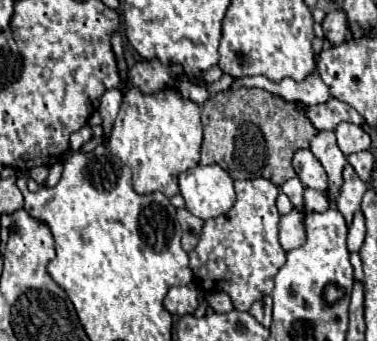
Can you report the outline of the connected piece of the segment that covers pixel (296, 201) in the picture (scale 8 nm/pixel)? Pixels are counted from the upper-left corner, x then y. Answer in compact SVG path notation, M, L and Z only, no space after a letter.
M291 178L291 180L283 182L283 186L279 186L279 190L289 196L291 204L295 208L301 208L303 206L303 184L299 182L299 178Z

